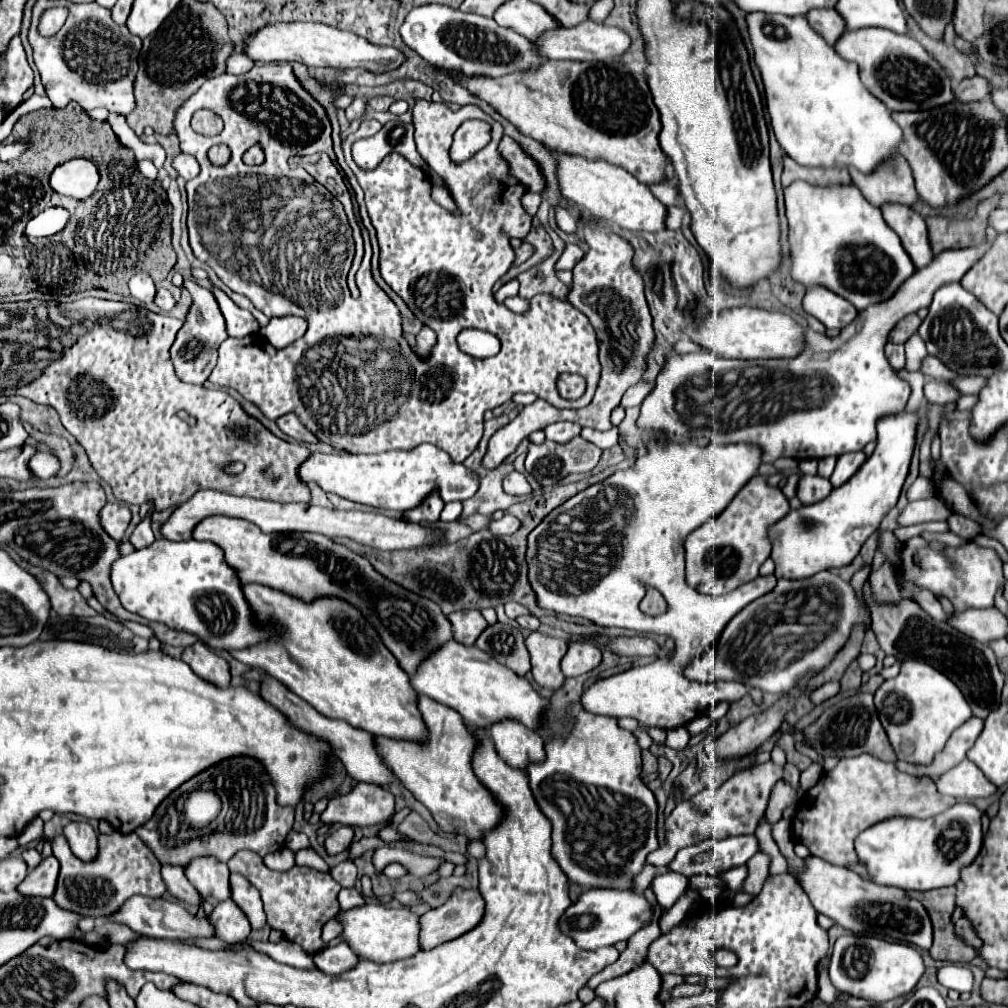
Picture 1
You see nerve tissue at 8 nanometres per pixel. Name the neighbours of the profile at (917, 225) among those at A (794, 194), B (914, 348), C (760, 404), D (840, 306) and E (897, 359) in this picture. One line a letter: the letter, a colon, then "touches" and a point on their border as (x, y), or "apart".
A: touches (898, 237)
B: apart
C: touches (925, 265)
D: apart
E: apart

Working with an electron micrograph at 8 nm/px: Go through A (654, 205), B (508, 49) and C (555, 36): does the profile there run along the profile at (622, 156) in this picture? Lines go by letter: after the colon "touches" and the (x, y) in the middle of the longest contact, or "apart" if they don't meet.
A: touches (602, 159)
B: touches (492, 76)
C: touches (583, 59)

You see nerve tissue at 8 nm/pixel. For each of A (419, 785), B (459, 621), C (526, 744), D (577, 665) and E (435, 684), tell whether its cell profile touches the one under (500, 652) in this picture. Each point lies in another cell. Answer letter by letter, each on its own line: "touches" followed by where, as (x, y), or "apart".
A: apart
B: touches (479, 633)
C: apart
D: apart
E: touches (498, 662)

